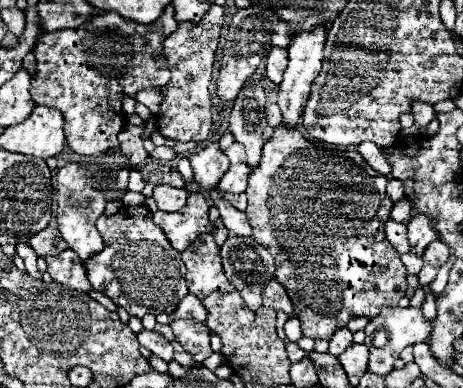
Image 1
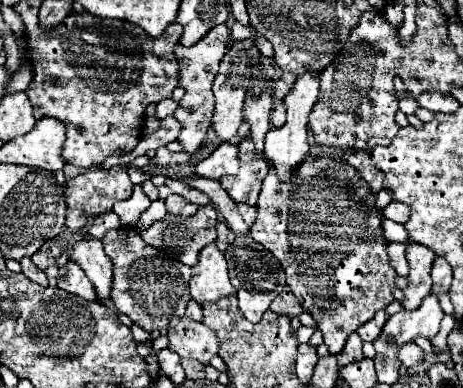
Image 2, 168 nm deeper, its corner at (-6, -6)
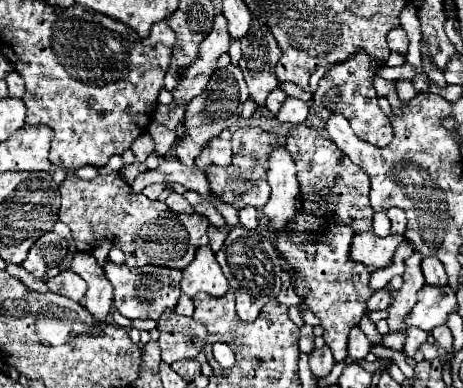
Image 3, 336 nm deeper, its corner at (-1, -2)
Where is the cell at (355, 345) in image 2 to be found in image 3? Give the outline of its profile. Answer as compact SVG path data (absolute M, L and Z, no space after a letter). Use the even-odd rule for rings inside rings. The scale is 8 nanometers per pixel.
M353 327L349 333L349 357L351 359L365 359L365 355L371 351L371 343L365 337L365 333L359 327Z

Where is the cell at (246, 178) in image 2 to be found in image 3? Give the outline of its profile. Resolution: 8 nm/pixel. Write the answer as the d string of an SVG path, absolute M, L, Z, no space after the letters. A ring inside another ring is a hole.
M243 127L233 133L231 143L233 143L231 165L227 168L213 166L205 172L211 185L211 193L221 197L223 203L233 205L235 209L243 209L245 205L253 205L259 209L269 201L271 195L271 187L267 183L269 155L273 153L273 149L279 147L279 141L261 127Z

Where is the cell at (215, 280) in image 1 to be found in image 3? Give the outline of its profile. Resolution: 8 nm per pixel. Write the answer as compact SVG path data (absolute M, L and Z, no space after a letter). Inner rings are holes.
M205 245L197 249L195 259L183 269L183 279L179 287L187 297L195 297L201 291L211 297L223 297L227 293L227 279L211 247Z

